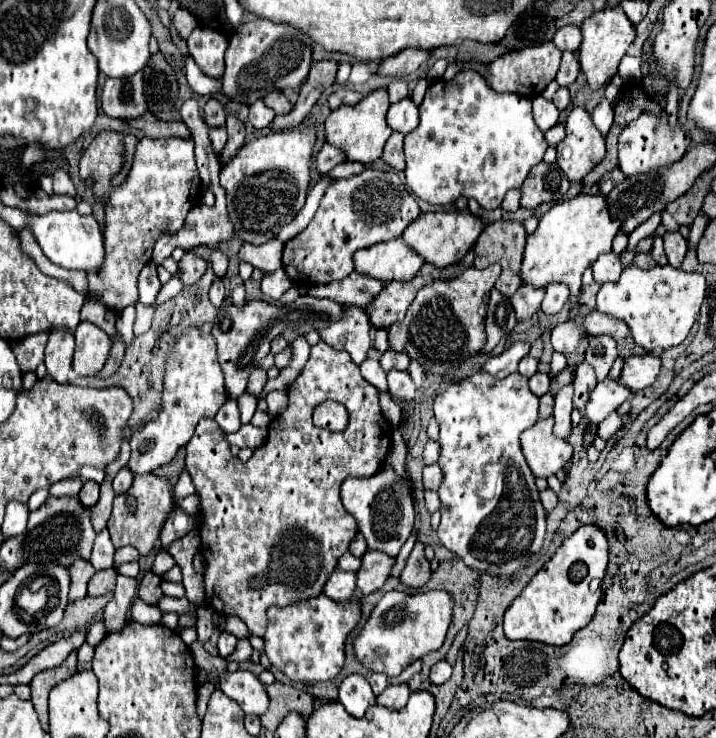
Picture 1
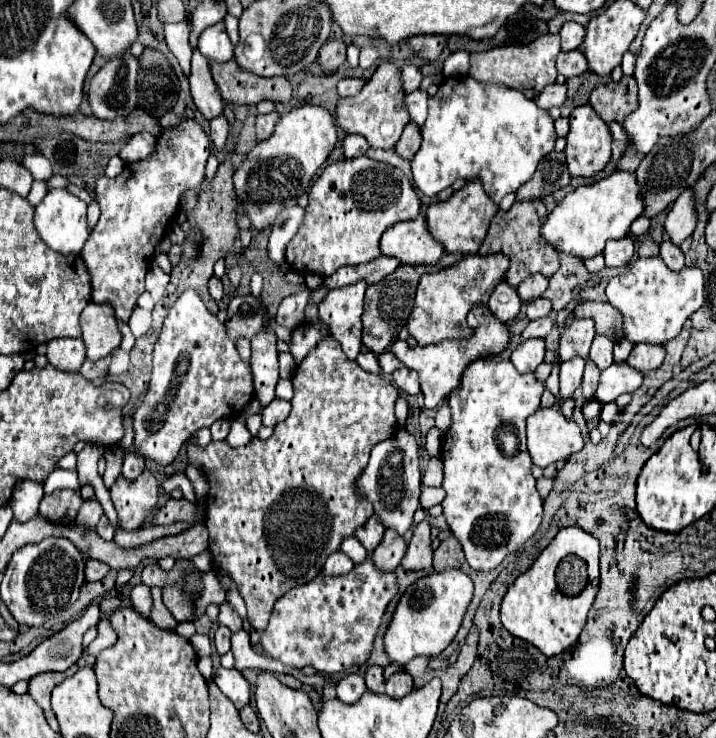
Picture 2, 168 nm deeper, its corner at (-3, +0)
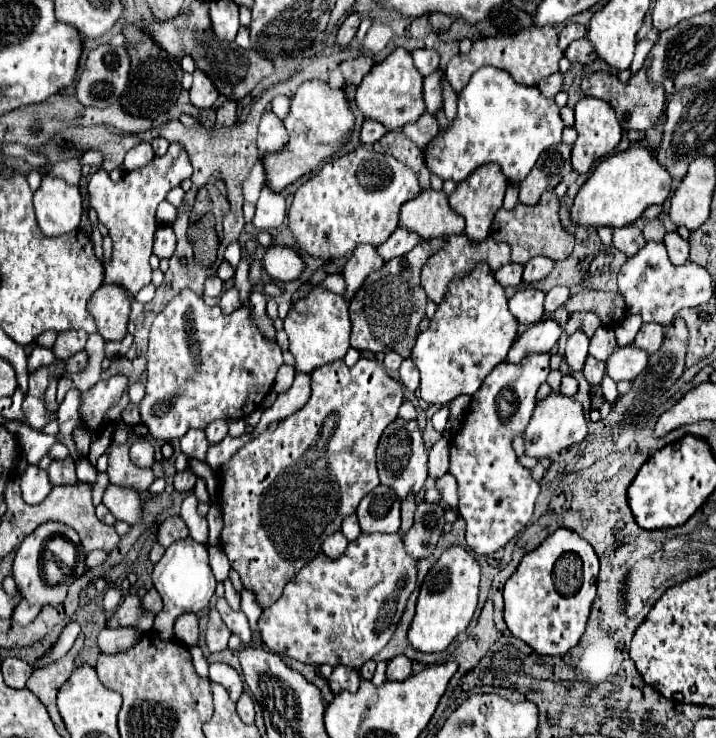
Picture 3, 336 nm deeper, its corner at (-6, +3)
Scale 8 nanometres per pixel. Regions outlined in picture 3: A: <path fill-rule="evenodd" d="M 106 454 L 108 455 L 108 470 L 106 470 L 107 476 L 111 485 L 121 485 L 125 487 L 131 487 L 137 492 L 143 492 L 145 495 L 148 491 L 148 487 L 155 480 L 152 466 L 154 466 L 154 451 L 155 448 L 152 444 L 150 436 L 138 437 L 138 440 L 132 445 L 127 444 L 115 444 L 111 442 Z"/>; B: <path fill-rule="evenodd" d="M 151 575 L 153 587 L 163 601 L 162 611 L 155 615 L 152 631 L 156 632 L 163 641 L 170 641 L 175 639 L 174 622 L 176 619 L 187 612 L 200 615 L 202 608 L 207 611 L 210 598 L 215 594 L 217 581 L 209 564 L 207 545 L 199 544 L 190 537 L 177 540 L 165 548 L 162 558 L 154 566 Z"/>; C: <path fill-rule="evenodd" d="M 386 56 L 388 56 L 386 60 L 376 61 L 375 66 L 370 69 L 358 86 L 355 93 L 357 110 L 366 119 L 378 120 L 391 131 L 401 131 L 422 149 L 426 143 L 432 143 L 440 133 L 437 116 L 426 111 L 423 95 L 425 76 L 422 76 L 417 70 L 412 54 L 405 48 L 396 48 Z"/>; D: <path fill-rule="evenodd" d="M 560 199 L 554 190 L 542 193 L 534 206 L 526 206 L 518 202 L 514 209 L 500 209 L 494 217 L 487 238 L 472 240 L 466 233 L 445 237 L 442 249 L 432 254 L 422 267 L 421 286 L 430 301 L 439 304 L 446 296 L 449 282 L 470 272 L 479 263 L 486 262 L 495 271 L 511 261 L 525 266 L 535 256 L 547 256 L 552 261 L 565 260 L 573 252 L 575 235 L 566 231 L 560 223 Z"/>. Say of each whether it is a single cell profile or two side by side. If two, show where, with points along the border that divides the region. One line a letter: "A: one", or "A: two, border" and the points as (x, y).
A: two, border (129, 446), (129, 459), (139, 467), (150, 469)
B: one
C: two, border (427, 111), (414, 121), (408, 122), (401, 130)
D: two, border (489, 235), (495, 240), (504, 241), (510, 247), (511, 260)

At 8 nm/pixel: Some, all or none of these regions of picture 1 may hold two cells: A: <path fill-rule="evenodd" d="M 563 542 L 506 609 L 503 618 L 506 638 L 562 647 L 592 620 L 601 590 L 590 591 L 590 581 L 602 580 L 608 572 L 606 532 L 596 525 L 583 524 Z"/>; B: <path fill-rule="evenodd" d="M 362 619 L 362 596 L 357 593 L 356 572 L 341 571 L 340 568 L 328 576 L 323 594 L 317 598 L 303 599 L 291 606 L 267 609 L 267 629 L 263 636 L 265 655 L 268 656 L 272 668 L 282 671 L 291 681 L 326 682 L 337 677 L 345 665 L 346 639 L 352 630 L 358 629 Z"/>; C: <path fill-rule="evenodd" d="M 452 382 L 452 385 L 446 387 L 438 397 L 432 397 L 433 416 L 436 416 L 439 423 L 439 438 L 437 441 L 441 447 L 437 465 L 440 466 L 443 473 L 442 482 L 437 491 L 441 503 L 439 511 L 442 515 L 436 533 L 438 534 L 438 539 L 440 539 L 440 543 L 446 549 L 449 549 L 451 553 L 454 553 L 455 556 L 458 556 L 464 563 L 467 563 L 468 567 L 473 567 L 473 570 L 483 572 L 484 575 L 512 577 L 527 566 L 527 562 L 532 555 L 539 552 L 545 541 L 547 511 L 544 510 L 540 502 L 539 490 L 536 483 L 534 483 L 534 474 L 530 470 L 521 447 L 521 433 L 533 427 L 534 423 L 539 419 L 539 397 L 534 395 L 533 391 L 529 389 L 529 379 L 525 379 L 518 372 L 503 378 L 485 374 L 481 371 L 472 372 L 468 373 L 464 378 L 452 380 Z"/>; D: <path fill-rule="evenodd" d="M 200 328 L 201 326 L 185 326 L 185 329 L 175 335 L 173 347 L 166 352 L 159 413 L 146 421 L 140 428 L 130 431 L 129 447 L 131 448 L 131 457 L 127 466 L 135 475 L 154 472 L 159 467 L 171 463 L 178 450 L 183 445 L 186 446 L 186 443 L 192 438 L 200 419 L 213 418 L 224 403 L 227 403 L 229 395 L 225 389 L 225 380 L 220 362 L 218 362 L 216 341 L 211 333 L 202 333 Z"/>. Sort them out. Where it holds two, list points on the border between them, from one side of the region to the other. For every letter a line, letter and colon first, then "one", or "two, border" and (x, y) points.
A: one
B: two, border (356, 592), (343, 600), (335, 600), (323, 594)
C: one
D: one

